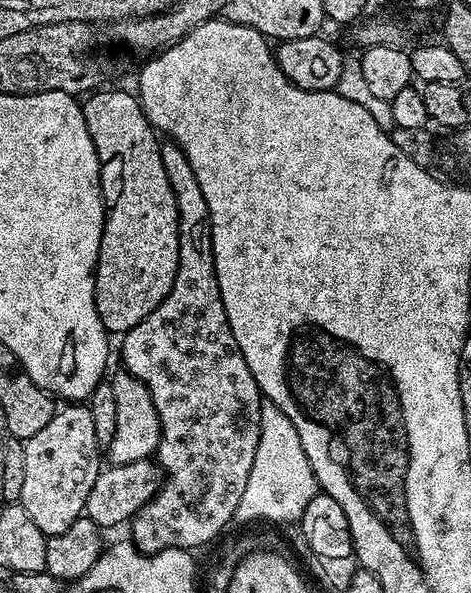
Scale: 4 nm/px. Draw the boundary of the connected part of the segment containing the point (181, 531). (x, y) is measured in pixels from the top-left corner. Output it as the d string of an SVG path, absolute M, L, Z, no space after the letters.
M173 140L163 141L161 147L164 172L168 172L168 184L172 184L172 192L176 196L176 208L178 209L178 267L172 288L164 301L147 318L140 320L140 324L136 324L136 328L132 328L126 334L121 335L120 338L120 342L122 342L122 362L126 365L123 367L135 378L141 380L150 390L150 399L153 400L158 413L158 423L162 425L162 434L158 437L158 449L156 451L156 461L164 475L162 487L158 490L158 495L132 519L132 527L134 526L132 541L143 554L155 554L164 548L193 551L194 546L202 546L205 542L212 541L229 522L231 524L235 521L240 496L244 496L244 488L248 488L248 476L252 472L252 460L256 460L256 444L260 444L260 416L264 405L262 392L259 390L256 380L232 336L232 328L228 324L228 316L224 312L224 300L220 296L220 284L214 263L208 200L204 200L204 192L200 192L200 180L196 180L196 172L192 172L192 164L188 164L188 156L184 156L181 148Z

